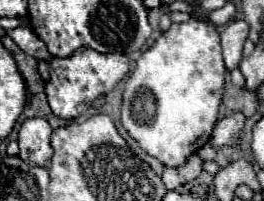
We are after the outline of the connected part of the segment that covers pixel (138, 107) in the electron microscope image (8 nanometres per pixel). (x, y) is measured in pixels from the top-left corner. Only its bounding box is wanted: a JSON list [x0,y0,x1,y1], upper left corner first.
[121,16,225,168]

